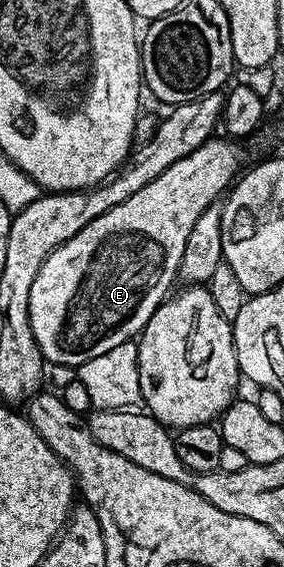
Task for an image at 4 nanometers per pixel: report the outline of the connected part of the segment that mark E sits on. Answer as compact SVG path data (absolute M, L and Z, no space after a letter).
M219 139L206 140L193 154L187 154L181 162L173 162L165 174L153 178L149 186L141 186L141 190L137 190L133 198L125 198L121 206L113 206L113 210L93 218L93 222L45 258L37 278L33 278L33 290L29 290L29 322L33 338L48 365L78 366L121 343L134 341L160 304L168 299L171 283L179 276L185 242L197 218L232 187L241 172L239 148L235 145L238 143Z

